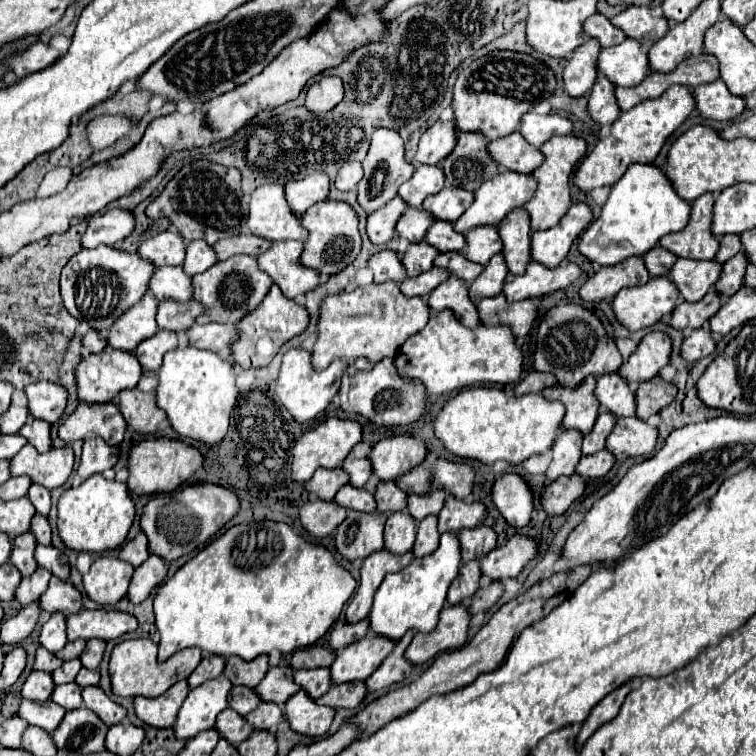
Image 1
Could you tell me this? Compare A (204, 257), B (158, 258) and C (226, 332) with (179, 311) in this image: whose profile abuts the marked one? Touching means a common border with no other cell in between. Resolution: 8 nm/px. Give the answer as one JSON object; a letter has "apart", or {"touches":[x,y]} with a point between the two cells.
{"A":"apart","B":"apart","C":{"touches":[189,328]}}

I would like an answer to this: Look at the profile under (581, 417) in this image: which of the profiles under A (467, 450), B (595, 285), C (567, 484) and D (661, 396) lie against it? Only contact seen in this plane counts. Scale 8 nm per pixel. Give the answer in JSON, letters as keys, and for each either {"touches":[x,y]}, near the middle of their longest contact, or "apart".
{"A":{"touches":[561,403]},"B":"apart","C":"apart","D":"apart"}

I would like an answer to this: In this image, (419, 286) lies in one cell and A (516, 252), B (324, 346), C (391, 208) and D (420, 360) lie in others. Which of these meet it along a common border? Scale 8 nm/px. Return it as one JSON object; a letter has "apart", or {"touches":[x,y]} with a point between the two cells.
{"A":"apart","B":{"touches":[408,295]},"C":"apart","D":"apart"}

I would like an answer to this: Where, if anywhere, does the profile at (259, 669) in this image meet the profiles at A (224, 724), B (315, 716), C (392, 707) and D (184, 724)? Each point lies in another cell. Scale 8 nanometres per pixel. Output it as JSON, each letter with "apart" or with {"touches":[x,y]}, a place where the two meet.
{"A":"apart","B":"apart","C":"apart","D":{"touches":[228,679]}}

